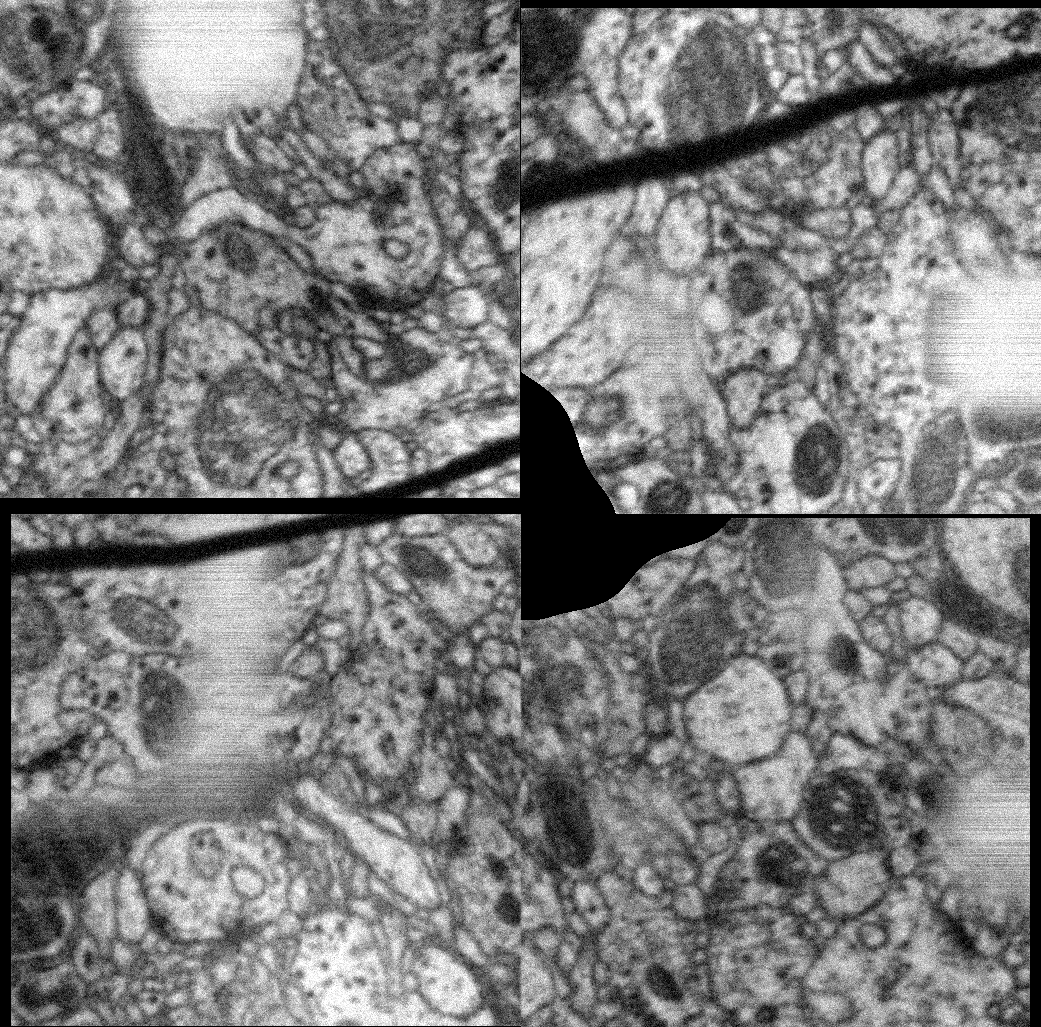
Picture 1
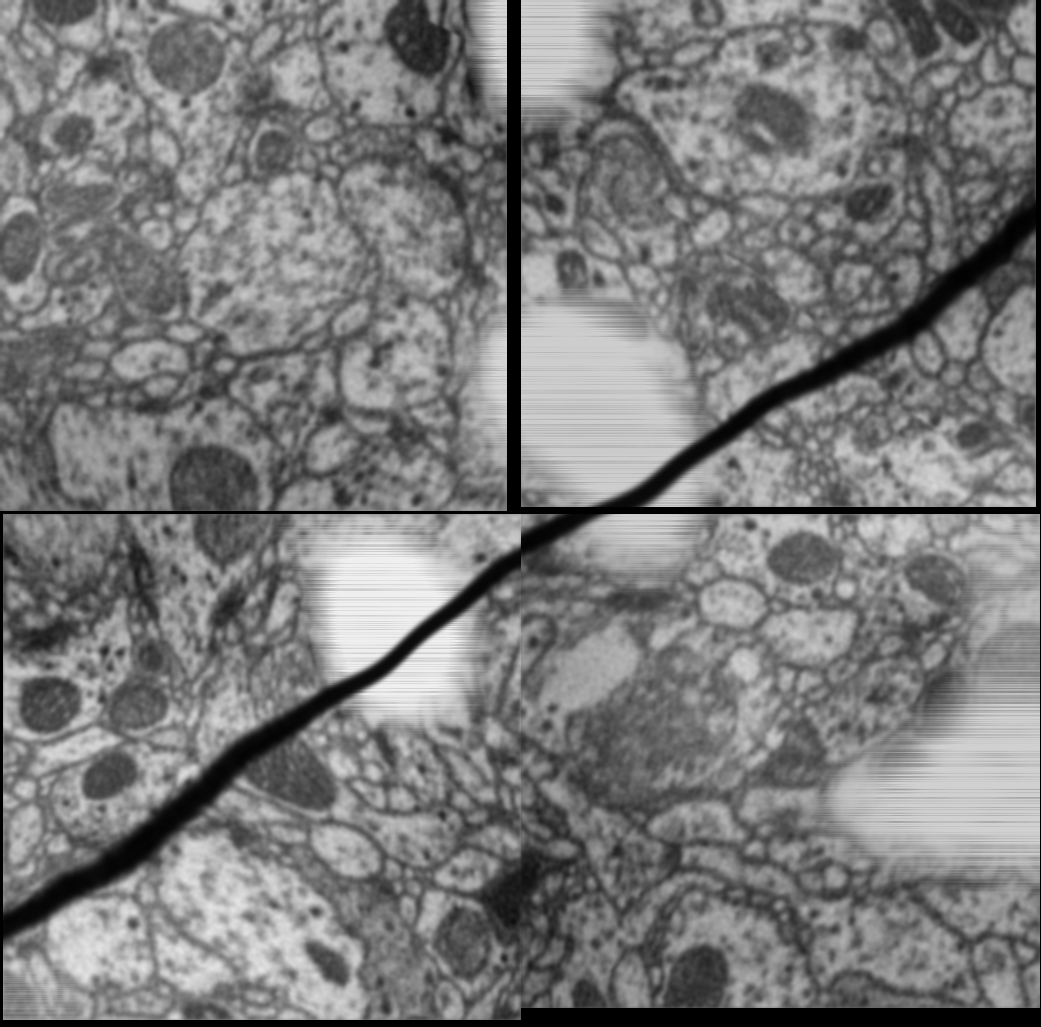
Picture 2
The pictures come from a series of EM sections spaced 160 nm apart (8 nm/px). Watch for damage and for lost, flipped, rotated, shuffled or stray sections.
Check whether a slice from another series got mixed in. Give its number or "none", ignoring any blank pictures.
none

